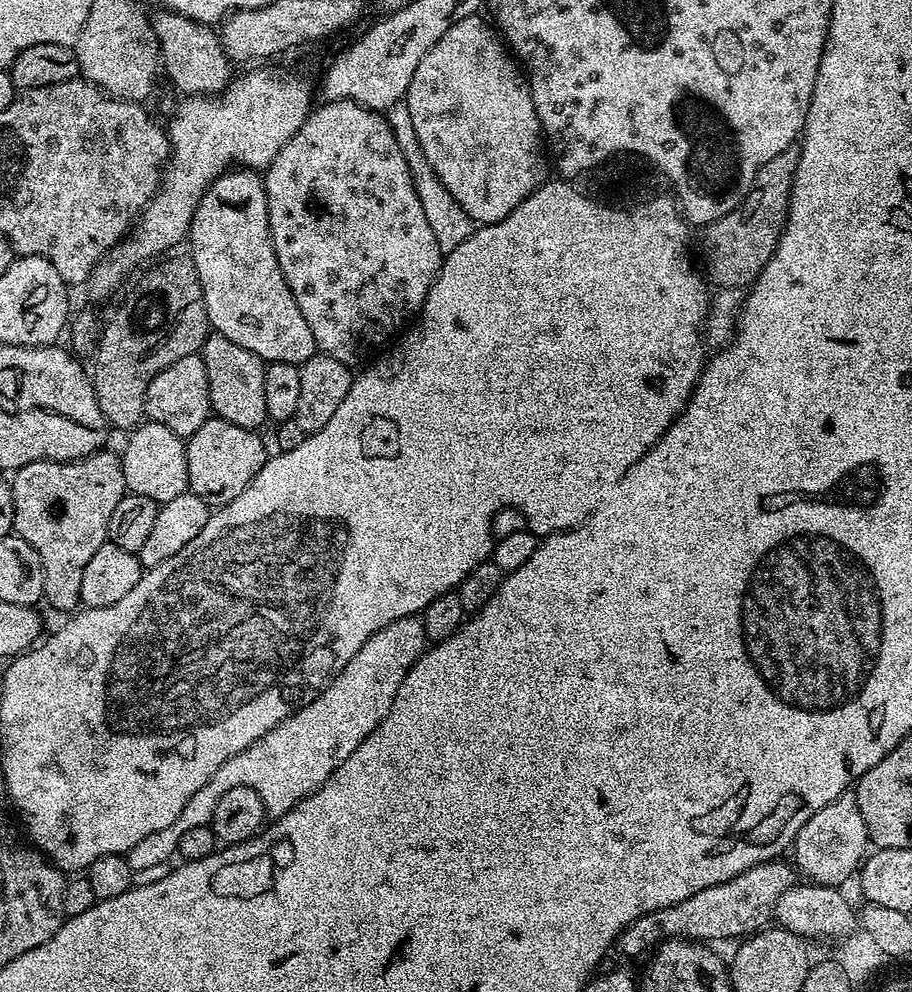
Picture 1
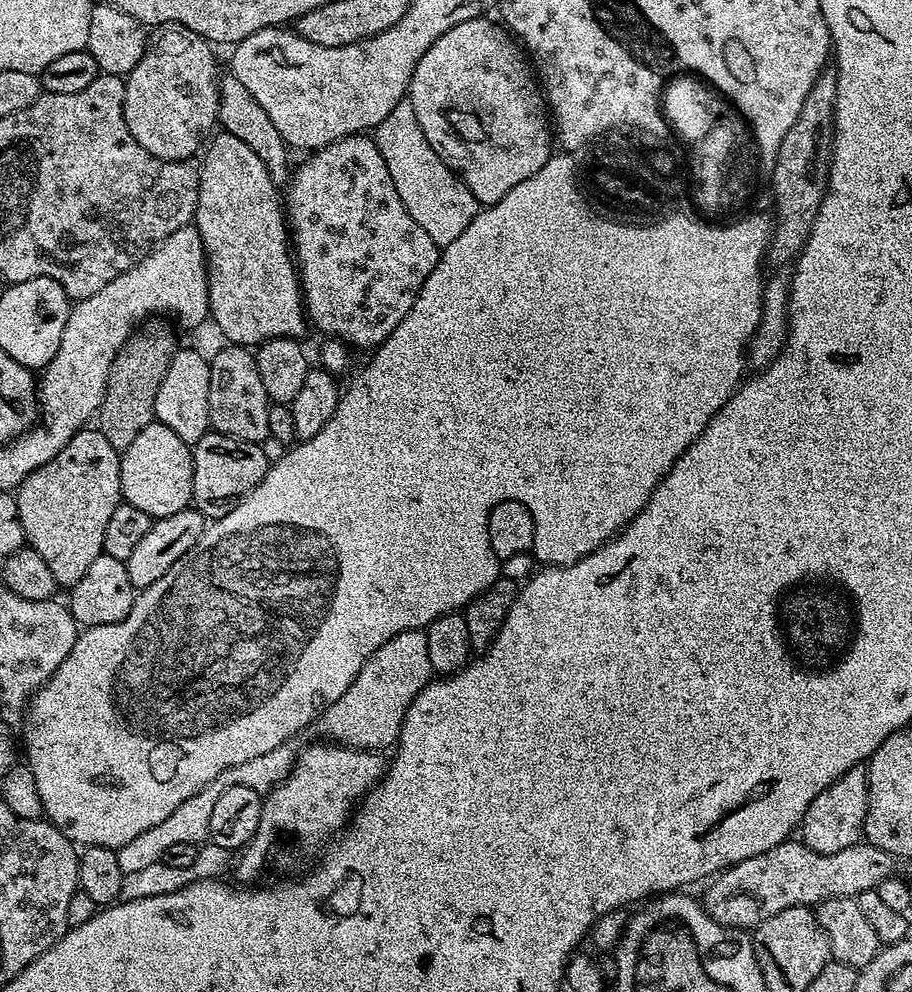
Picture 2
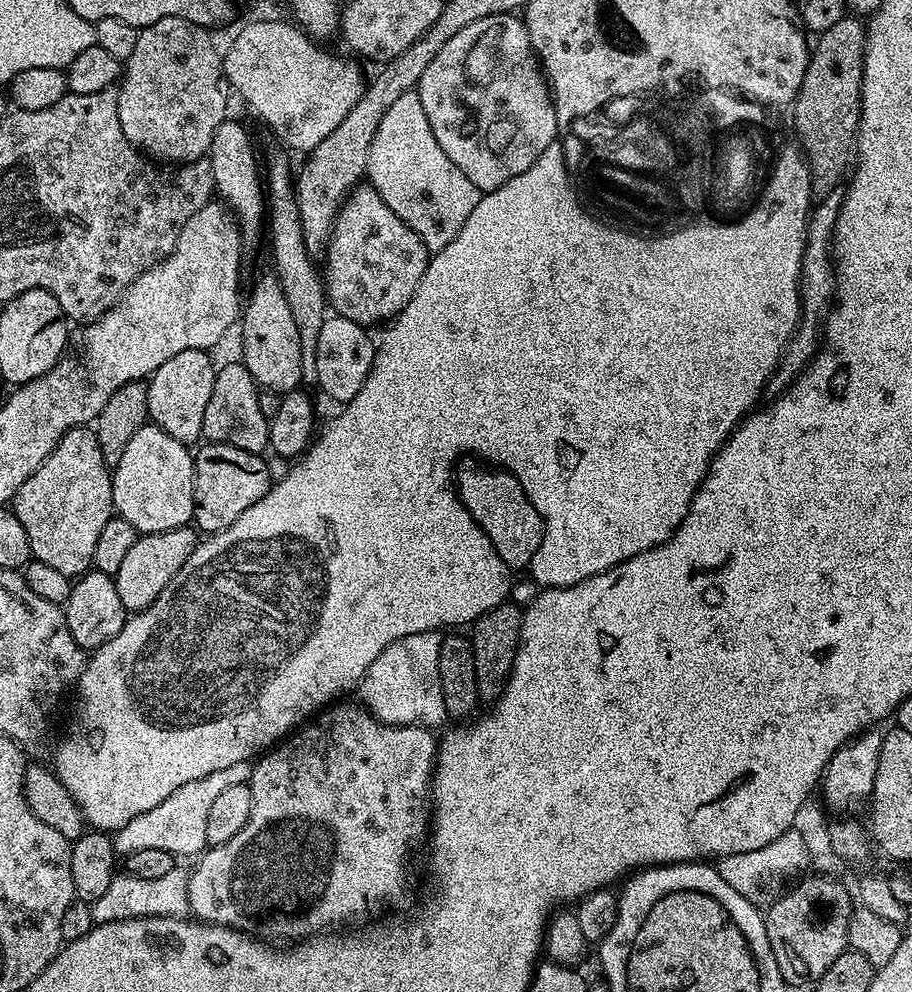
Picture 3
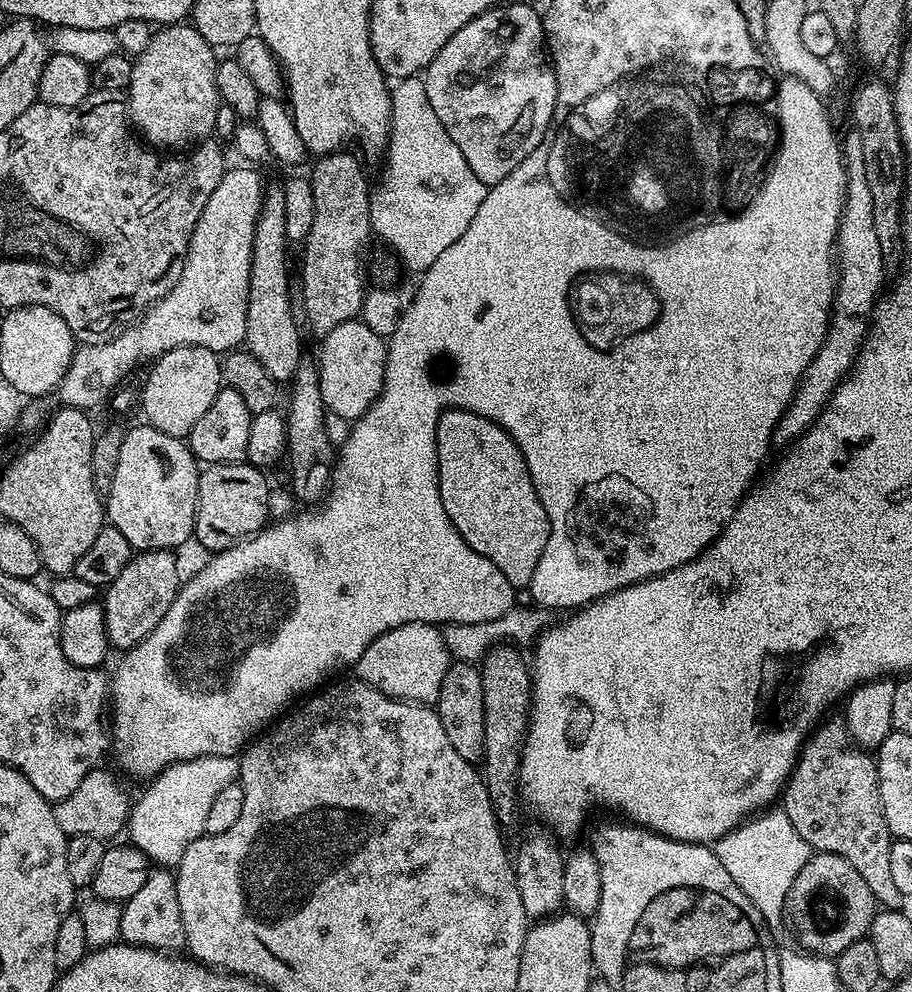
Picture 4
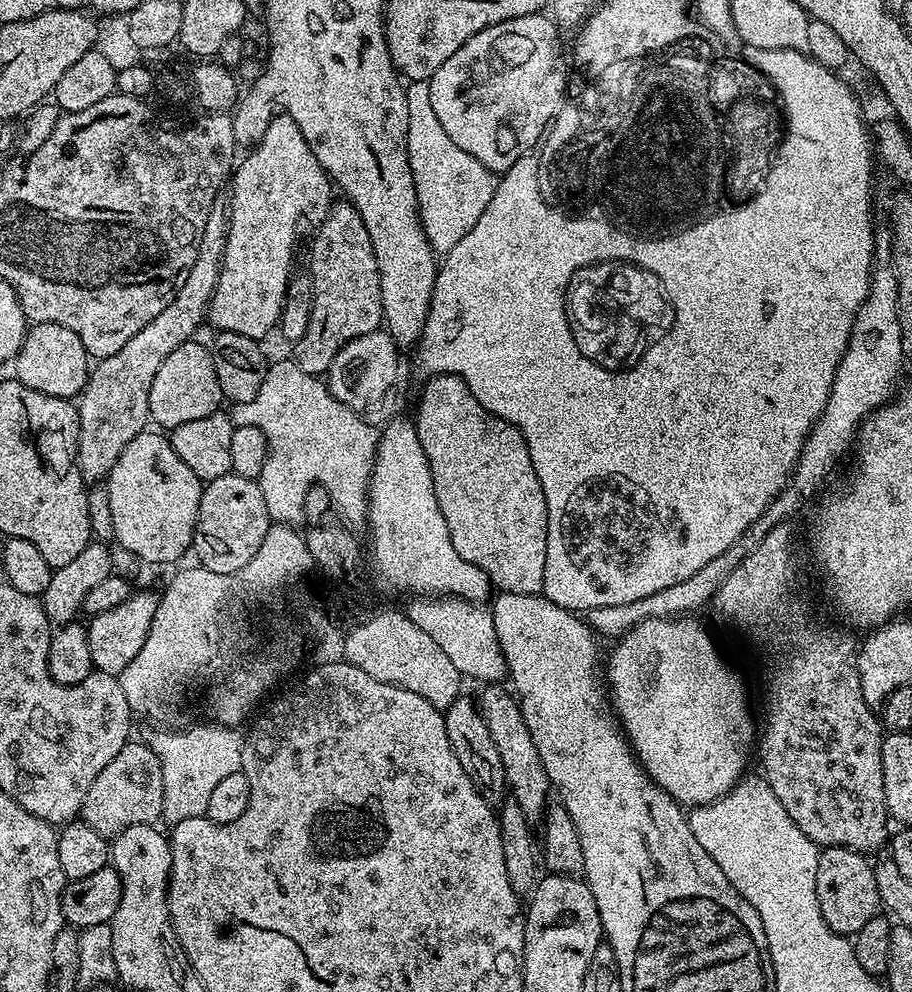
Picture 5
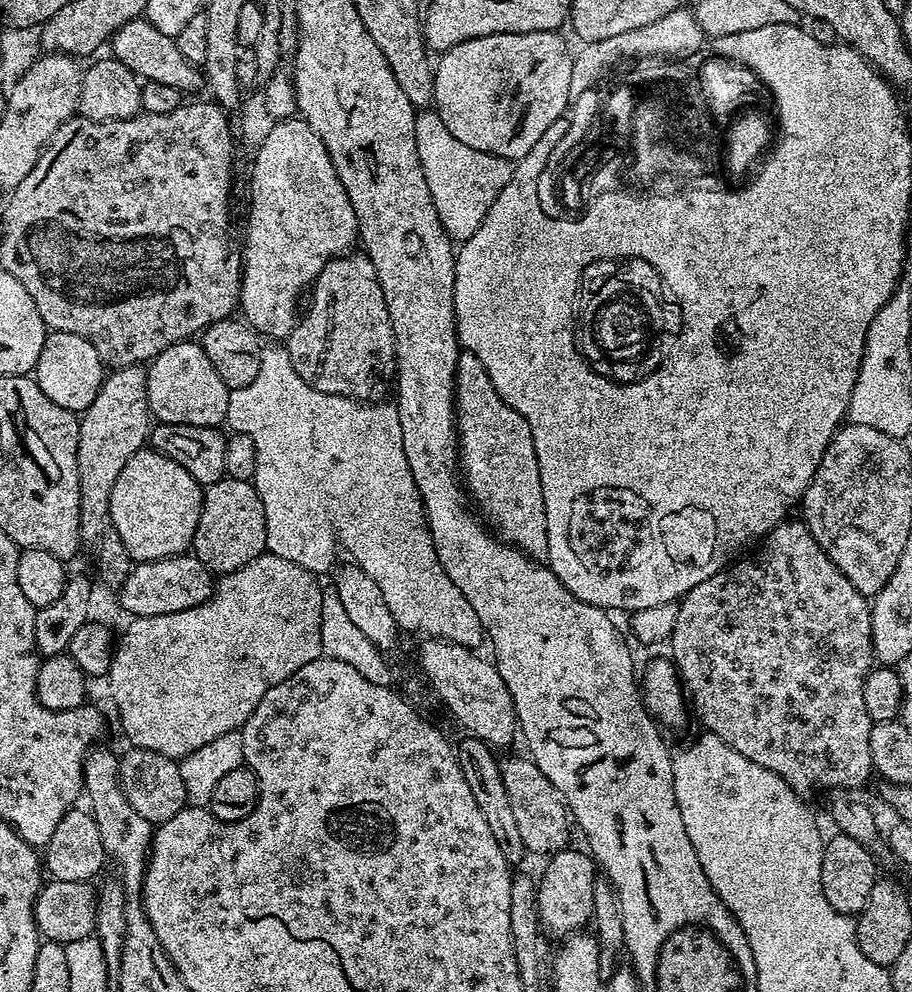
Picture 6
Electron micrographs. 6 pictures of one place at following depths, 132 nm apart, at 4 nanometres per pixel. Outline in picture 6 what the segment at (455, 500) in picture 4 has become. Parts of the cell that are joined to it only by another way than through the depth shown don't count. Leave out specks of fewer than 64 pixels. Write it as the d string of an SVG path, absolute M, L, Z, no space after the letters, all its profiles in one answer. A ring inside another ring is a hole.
M467 350L461 351L456 363L456 439L462 483L471 503L480 507L479 515L505 544L523 552L529 560L547 561L546 502L542 502L542 478L538 470L538 454L534 450L534 434L530 434L530 422L526 422L518 410L511 408L500 397L498 390L494 390L494 382L490 382L490 374L486 374L486 366L482 366L473 352Z

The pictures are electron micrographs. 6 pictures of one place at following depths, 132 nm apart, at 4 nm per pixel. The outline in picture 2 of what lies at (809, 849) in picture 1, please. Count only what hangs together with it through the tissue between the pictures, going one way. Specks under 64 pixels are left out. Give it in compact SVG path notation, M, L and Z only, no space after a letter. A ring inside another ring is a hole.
M857 766L846 770L842 778L835 780L806 810L802 821L802 843L818 854L838 854L846 846L861 843L864 834L864 819L868 813L868 769Z

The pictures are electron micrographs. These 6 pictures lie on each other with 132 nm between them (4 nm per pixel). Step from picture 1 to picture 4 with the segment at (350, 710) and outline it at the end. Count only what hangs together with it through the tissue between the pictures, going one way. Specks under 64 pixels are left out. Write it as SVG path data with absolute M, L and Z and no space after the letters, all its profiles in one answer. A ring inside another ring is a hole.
M410 622L376 636L358 658L354 672L361 680L374 686L394 700L410 700L413 704L435 705L442 690L442 678L450 663L443 631L437 625ZM199 756L193 760L179 760L177 764L163 768L157 776L151 777L149 784L152 785L140 797L135 797L132 811L128 814L126 836L132 847L142 850L153 865L179 864L182 854L186 854L186 846L205 835L206 814L215 796L226 786L237 783L239 774L240 761L236 756Z

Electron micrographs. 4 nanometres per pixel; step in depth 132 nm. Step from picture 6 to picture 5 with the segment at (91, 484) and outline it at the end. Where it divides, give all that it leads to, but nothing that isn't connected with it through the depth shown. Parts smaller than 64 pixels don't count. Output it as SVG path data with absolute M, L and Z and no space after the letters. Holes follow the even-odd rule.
M217 198L208 211L198 258L194 258L194 266L190 266L190 274L186 274L186 282L182 282L178 294L168 303L166 310L162 310L158 318L146 322L146 326L142 326L142 330L118 350L118 354L97 359L89 371L84 391L78 397L80 425L76 447L76 465L80 467L85 482L100 482L107 478L114 462L118 462L118 454L134 442L138 433L145 431L150 420L150 385L154 382L154 374L158 374L166 357L193 339L200 323L205 323L208 303L218 286L227 237L228 201Z

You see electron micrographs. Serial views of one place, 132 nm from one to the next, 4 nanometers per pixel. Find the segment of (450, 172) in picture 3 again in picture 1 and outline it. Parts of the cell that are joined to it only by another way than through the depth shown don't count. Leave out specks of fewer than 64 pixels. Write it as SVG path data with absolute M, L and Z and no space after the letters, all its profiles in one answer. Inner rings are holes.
M403 98L394 102L386 111L386 115L390 130L394 130L394 138L410 166L412 181L416 183L418 202L422 202L422 210L426 213L426 222L430 225L430 231L434 233L434 242L438 242L441 253L453 252L455 248L462 246L462 242L466 242L466 238L470 238L470 234L476 231L478 225L470 218L470 214L466 214L466 210L462 210L462 206L458 206L458 202L454 202L454 196L446 190L446 186L442 186L442 182L438 178L438 174L434 174L430 162L426 162L418 138L414 134L414 122L410 122L407 99Z

